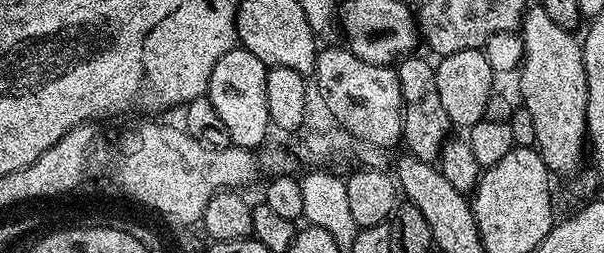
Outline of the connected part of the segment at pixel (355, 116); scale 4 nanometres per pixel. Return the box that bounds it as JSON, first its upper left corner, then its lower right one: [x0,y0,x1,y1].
[311,47,401,149]

